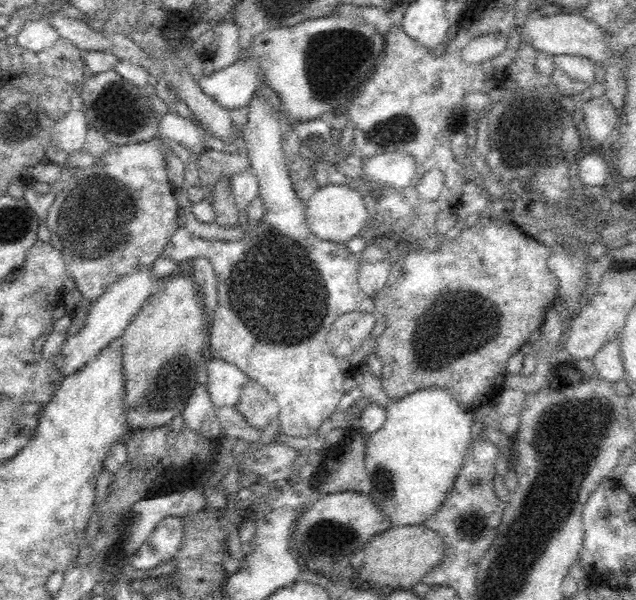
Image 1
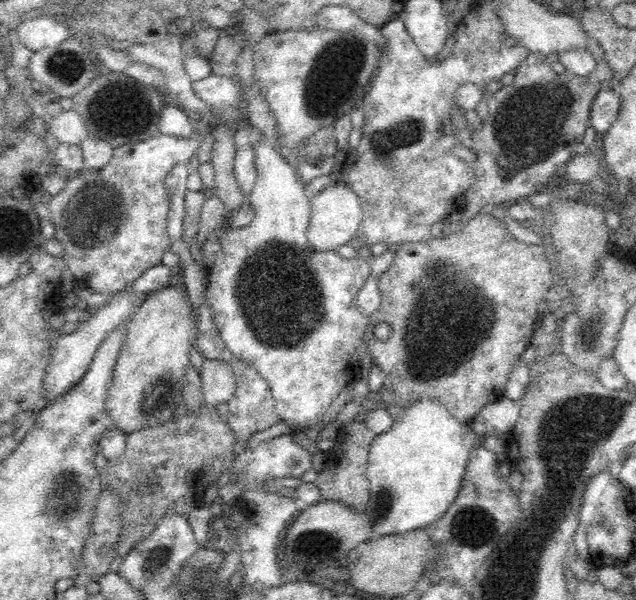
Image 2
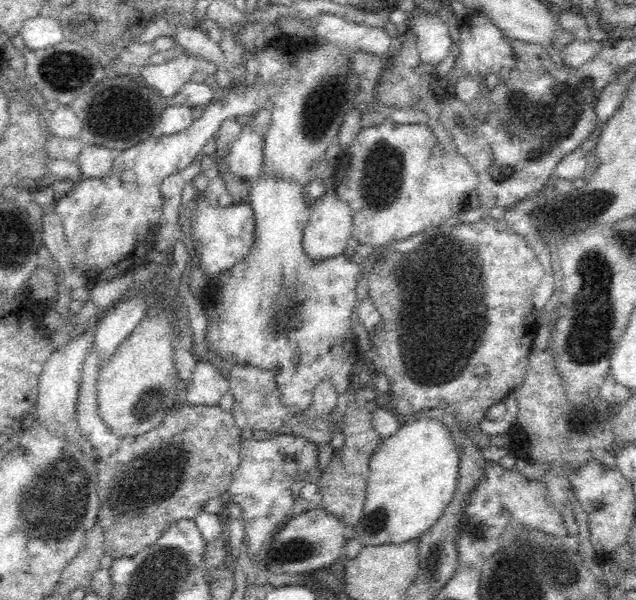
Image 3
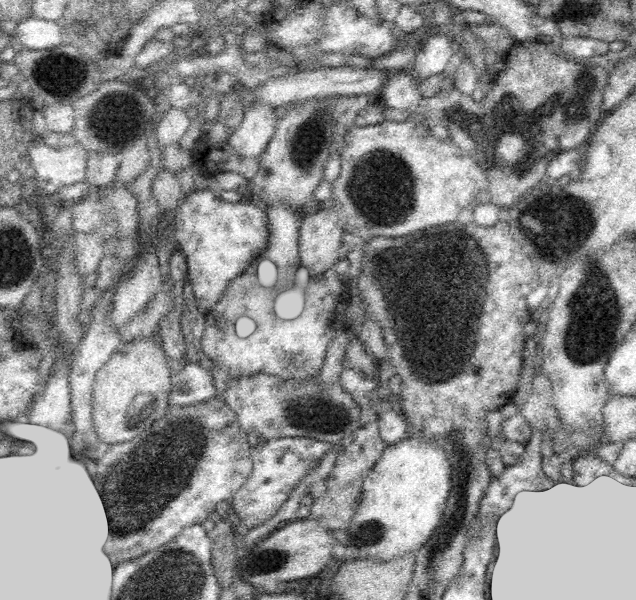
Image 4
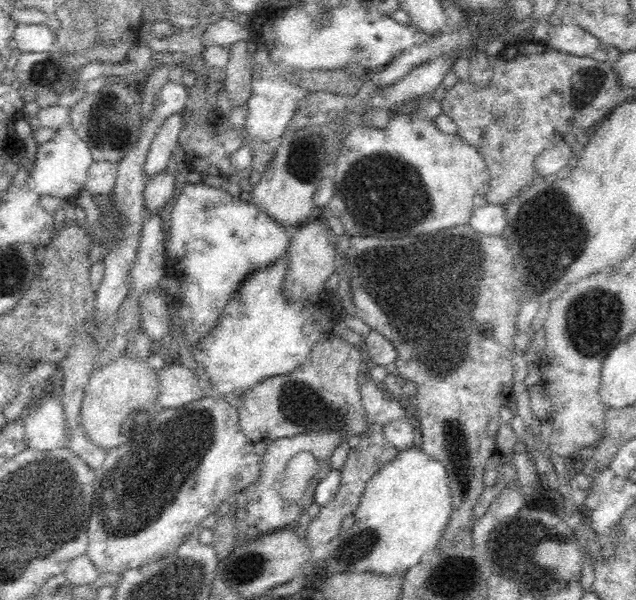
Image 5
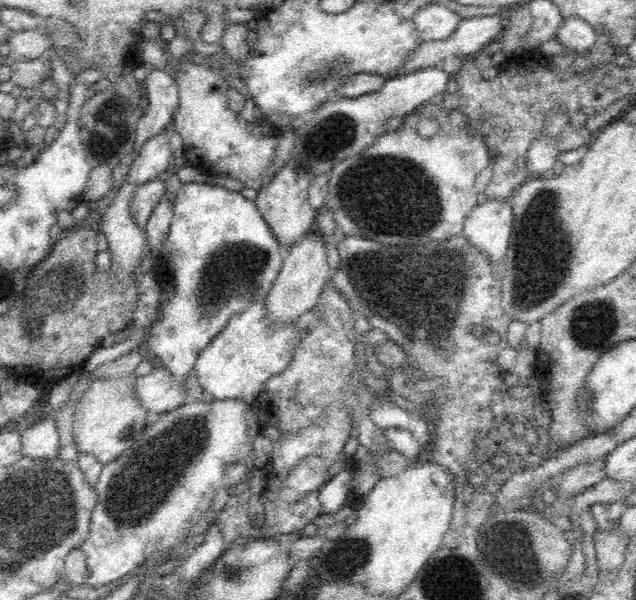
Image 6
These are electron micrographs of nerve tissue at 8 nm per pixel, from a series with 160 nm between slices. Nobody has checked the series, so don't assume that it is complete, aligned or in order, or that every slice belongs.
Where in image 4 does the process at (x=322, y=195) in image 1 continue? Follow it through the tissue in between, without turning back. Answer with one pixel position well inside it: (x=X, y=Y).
(x=320, y=242)

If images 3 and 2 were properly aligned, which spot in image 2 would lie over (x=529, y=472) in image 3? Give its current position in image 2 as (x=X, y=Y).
(x=529, y=472)

